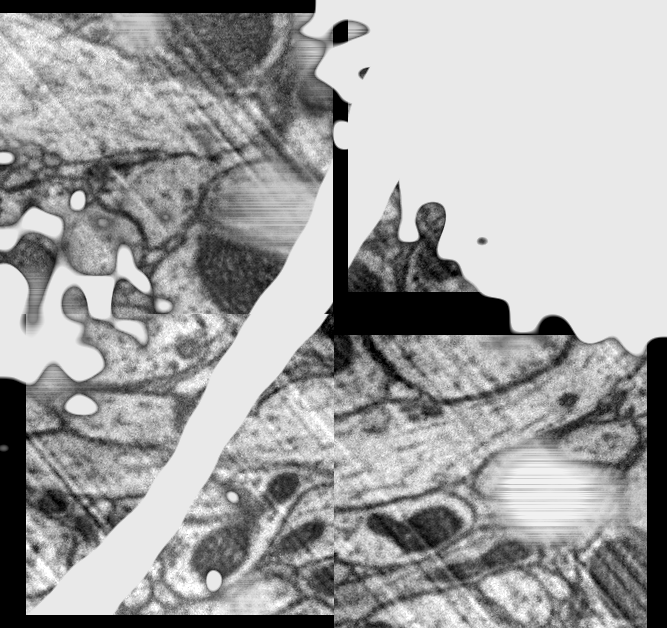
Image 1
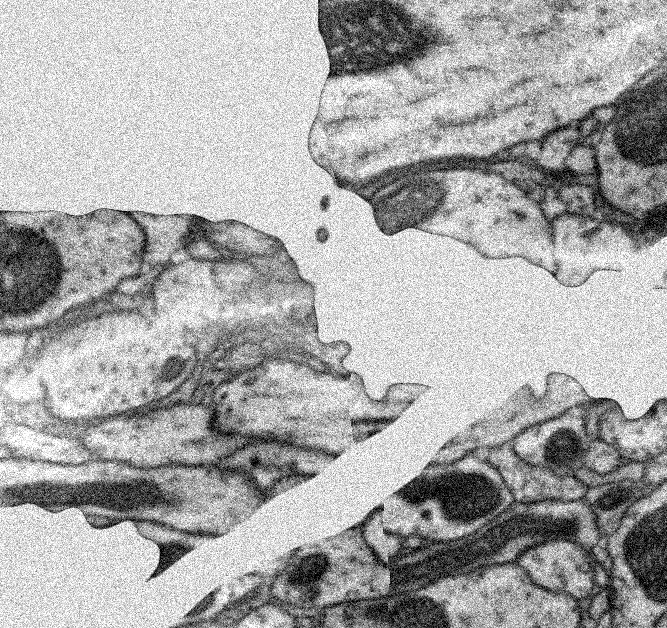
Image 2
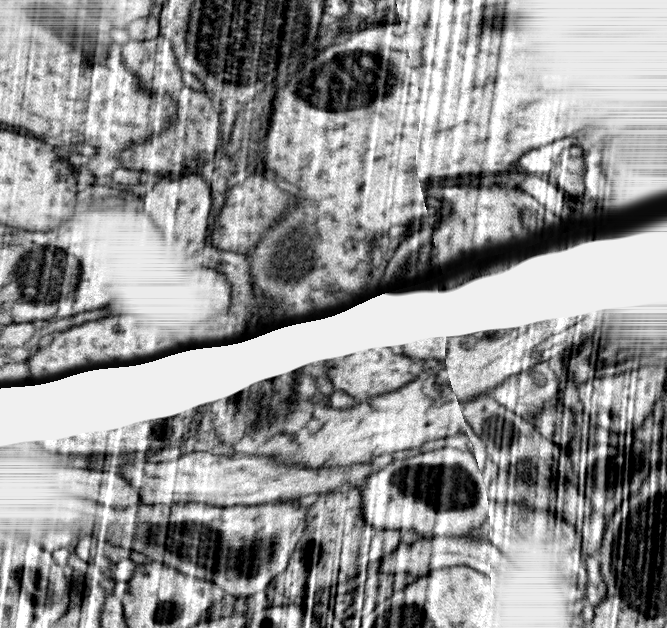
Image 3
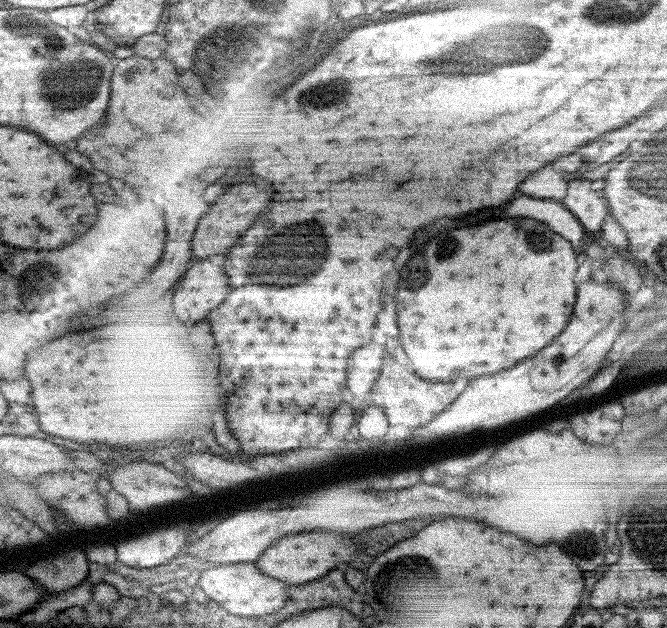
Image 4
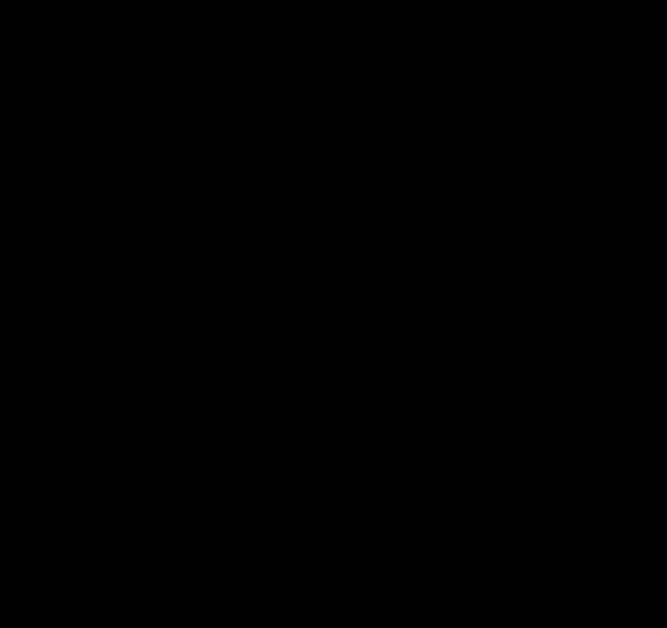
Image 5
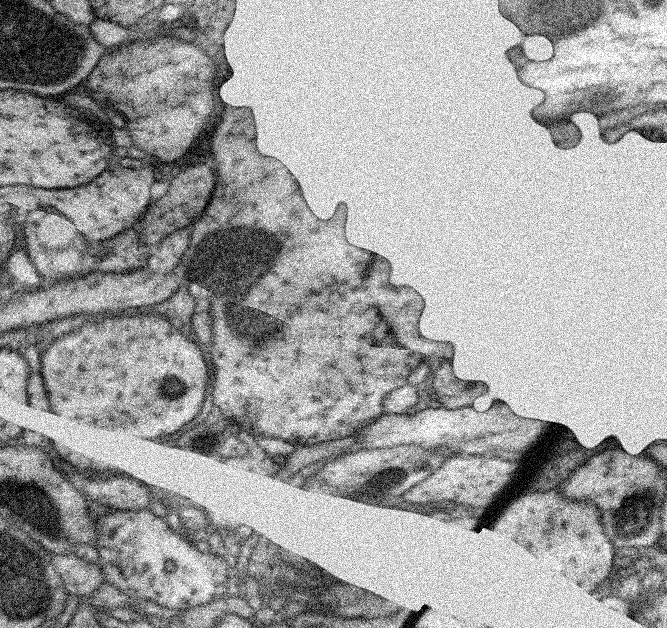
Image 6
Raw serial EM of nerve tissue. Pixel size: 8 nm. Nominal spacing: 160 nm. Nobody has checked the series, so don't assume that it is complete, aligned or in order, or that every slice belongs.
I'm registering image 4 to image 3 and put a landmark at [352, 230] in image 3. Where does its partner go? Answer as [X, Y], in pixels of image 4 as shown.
[358, 228]

